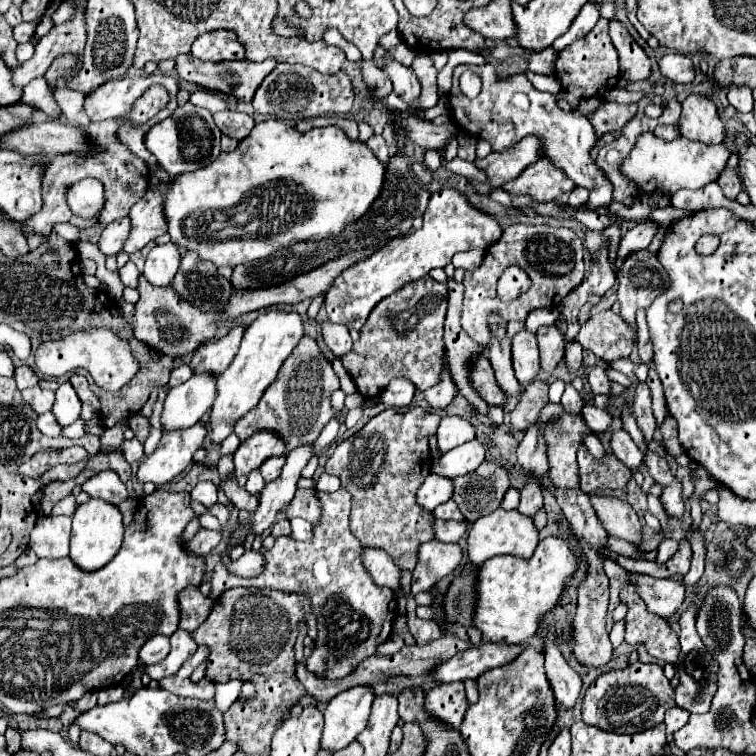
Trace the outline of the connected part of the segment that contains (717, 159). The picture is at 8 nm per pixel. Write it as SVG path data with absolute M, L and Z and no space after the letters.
M653 133L641 135L631 155L621 165L623 175L633 179L643 193L655 193L659 189L665 195L673 195L677 189L699 189L707 183L716 181L726 167L729 149L723 145L707 145L699 141L689 141L677 137L673 141L657 139Z

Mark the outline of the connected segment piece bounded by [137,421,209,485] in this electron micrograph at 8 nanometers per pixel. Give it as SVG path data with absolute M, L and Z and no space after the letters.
M197 421L187 429L163 433L155 453L145 457L139 465L139 481L153 481L155 485L161 485L175 479L189 467L195 451L203 447L207 433L209 429L203 421Z

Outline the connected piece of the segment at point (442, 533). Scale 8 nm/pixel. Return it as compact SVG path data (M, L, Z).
M435 521L435 539L457 543L467 535L467 521Z

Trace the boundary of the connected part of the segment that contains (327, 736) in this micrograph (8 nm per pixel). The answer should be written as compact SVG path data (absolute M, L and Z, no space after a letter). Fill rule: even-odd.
M351 687L339 695L335 695L323 713L325 727L321 747L329 751L337 751L351 743L365 727L371 715L375 693L373 687Z

